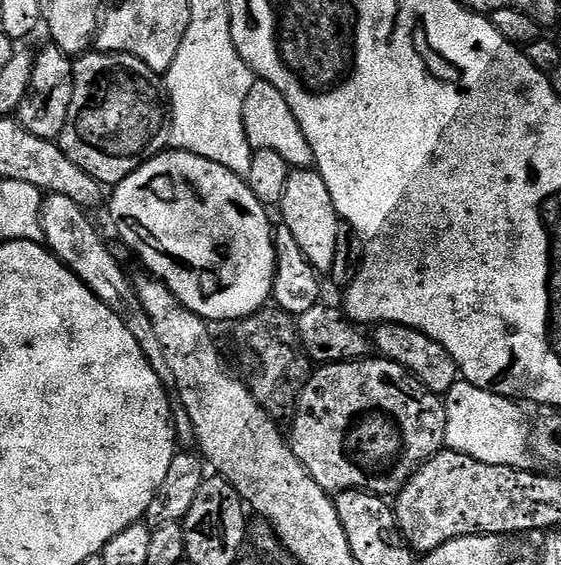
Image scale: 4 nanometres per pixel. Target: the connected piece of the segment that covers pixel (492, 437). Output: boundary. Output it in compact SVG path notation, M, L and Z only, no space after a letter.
M460 380L445 396L445 405L446 449L455 450L458 454L468 454L473 456L473 460L498 466L523 468L528 465L531 426L529 418L523 415L524 407L518 401L502 398L499 394L482 390Z

